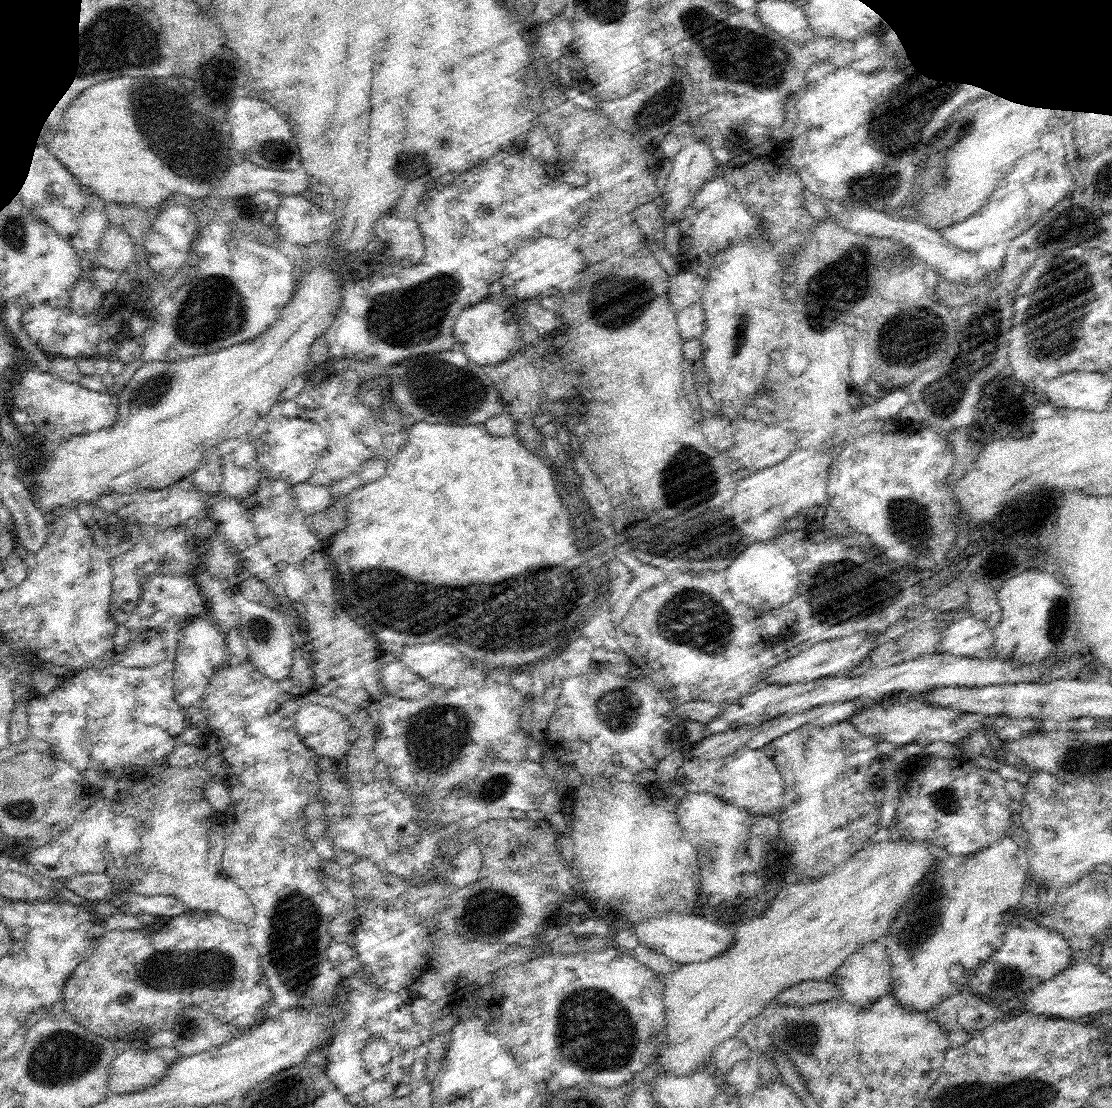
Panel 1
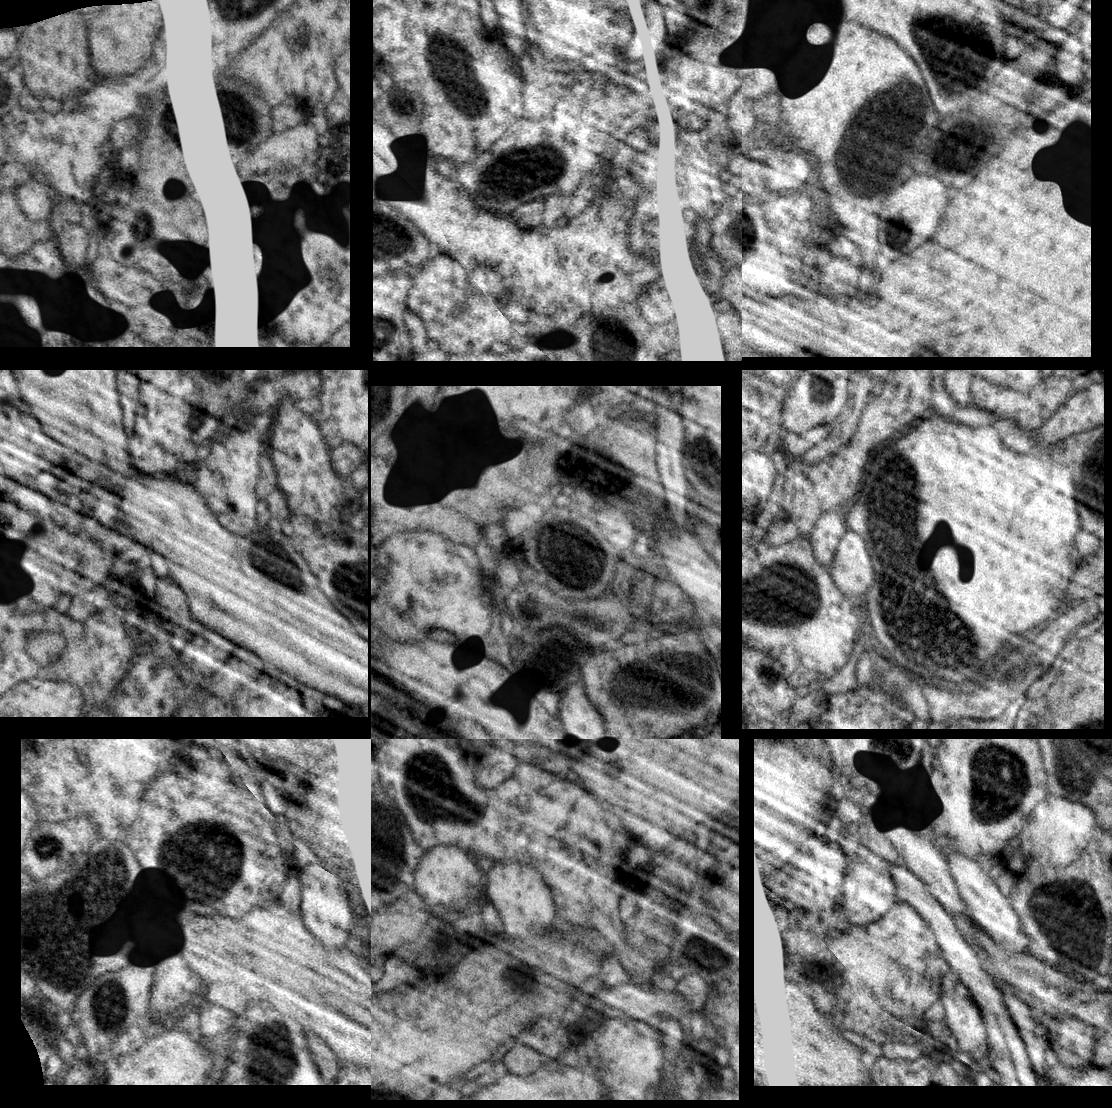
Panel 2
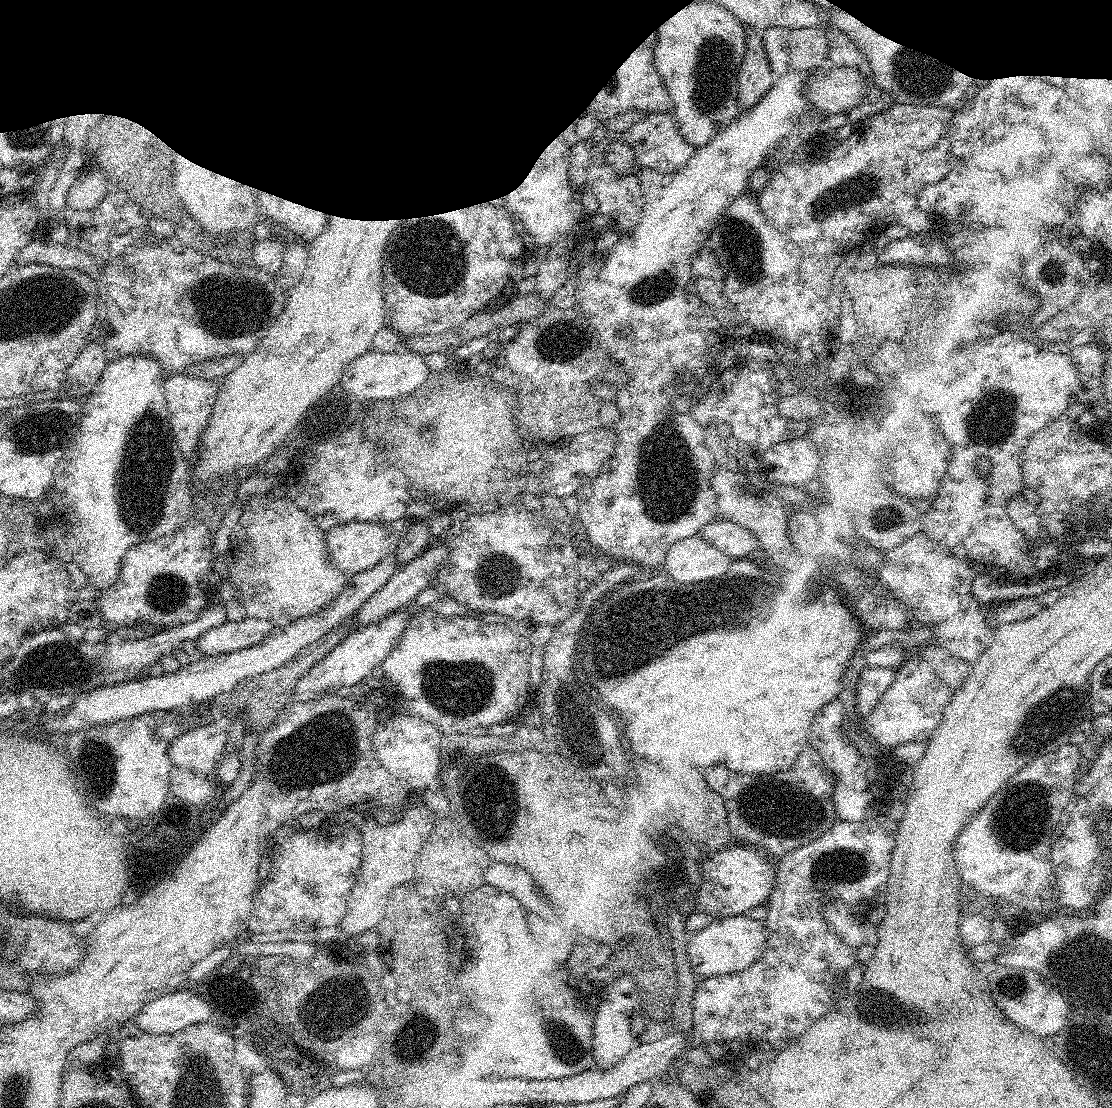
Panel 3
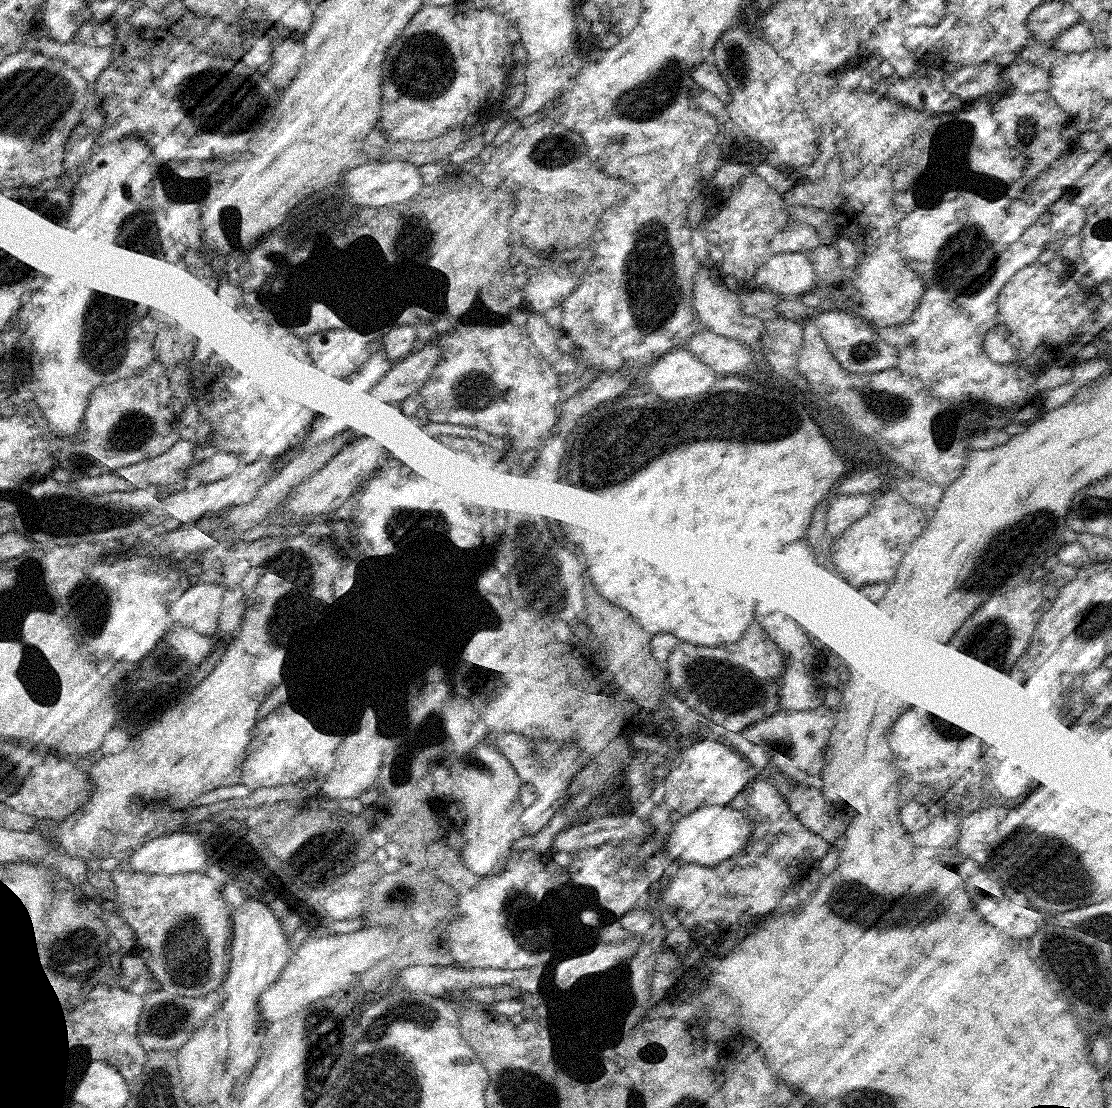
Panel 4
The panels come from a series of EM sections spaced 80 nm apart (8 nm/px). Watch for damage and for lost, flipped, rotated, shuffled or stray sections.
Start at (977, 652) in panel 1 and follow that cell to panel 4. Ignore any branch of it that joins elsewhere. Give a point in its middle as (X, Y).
(199, 608)

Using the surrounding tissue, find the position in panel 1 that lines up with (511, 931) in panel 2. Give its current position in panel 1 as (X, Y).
(564, 293)

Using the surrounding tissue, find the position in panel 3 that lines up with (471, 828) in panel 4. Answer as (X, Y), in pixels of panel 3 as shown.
(486, 962)

